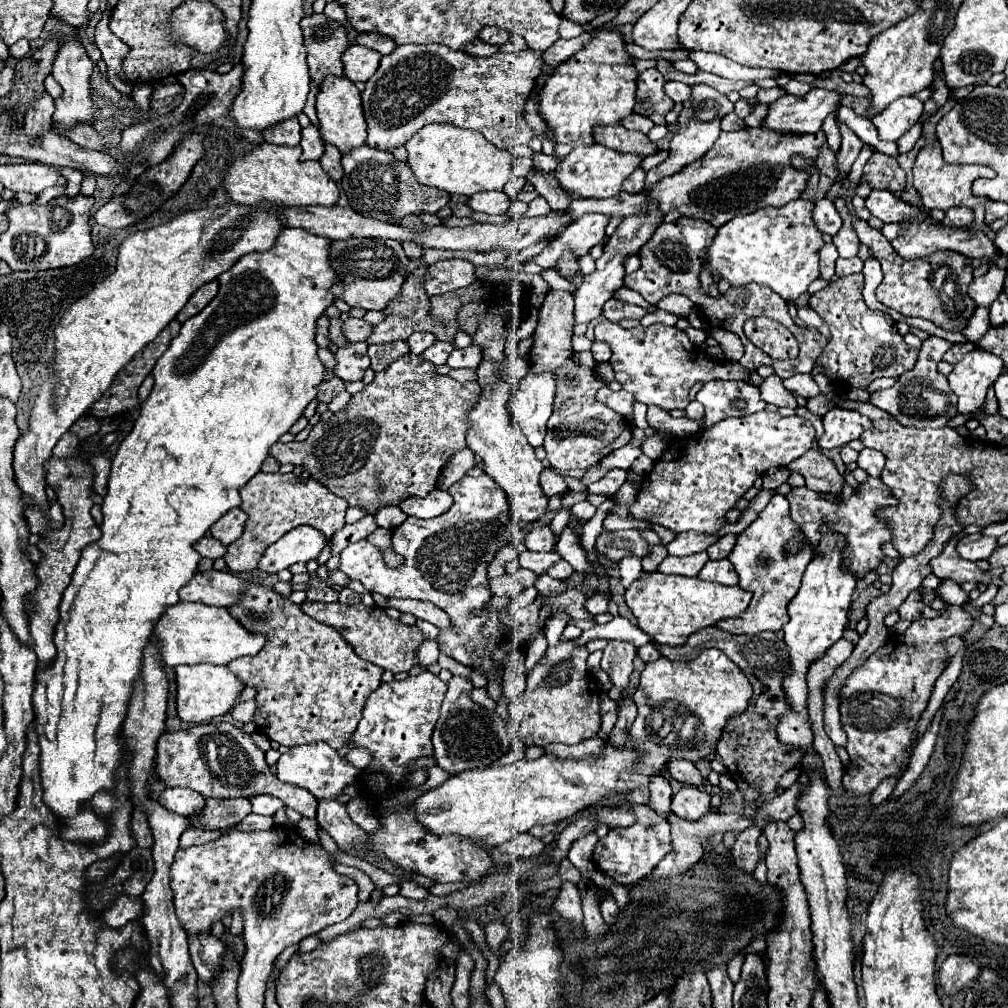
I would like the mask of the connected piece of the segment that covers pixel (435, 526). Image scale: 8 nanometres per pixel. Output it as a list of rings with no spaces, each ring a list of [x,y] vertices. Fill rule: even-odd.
[[[480,474],[478,478],[464,476],[452,484],[448,492],[454,498],[448,512],[432,520],[408,516],[404,524],[392,530],[392,552],[404,558],[400,566],[390,568],[380,548],[362,538],[342,550],[340,570],[348,578],[362,582],[368,592],[378,592],[386,598],[430,600],[440,606],[450,616],[450,628],[440,632],[442,638],[438,638],[440,650],[452,660],[482,672],[488,680],[498,678],[498,682],[504,684],[508,656],[512,652],[526,652],[532,636],[542,634],[554,614],[568,614],[570,620],[594,620],[594,614],[584,608],[588,600],[584,588],[592,592],[598,590],[600,564],[588,560],[588,572],[574,572],[570,578],[562,580],[566,584],[564,592],[538,594],[536,600],[522,610],[490,610],[492,594],[486,566],[496,550],[512,540],[510,534],[516,530],[510,522],[506,494],[488,474]],[[474,608],[482,614],[474,616],[470,612]]]

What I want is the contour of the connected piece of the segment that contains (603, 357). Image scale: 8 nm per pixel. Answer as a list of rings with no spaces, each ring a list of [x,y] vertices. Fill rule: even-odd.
[[[594,340],[594,344],[592,344],[592,356],[594,356],[594,360],[598,362],[598,364],[606,364],[608,360],[610,360],[610,348],[608,348],[608,344],[602,344],[602,342],[596,342]]]

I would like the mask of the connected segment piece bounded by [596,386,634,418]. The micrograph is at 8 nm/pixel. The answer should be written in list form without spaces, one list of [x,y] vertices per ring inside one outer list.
[[[602,386],[596,392],[596,400],[604,402],[606,406],[610,406],[612,410],[616,410],[618,414],[622,414],[624,418],[628,418],[632,414],[632,404],[634,404],[634,396],[630,396],[628,392],[620,390],[620,392],[612,392],[608,386]]]

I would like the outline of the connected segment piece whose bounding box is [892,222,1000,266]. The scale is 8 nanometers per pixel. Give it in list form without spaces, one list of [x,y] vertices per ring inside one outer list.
[[[922,222],[918,226],[904,228],[900,232],[900,236],[892,242],[892,246],[902,258],[922,258],[936,250],[952,250],[952,252],[960,252],[972,260],[974,258],[984,260],[992,266],[1000,256],[998,248],[992,244],[992,240],[982,230],[956,230],[956,228],[946,228],[946,226],[932,226],[930,222]]]

